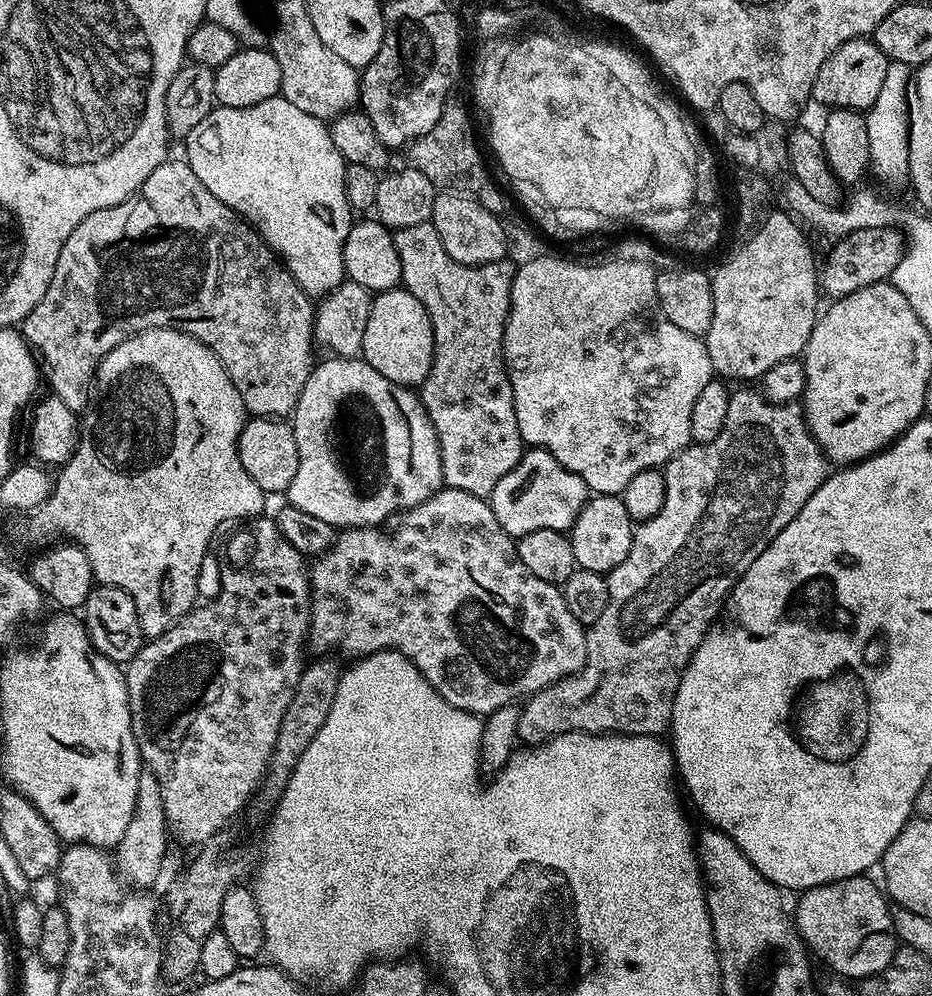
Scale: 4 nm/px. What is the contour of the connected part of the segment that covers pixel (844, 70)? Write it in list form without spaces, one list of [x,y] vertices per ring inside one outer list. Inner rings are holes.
[[[870,38],[856,39],[838,46],[824,62],[814,78],[811,99],[825,104],[825,109],[855,108],[867,110],[874,106],[882,82],[886,82],[886,70],[890,61]]]

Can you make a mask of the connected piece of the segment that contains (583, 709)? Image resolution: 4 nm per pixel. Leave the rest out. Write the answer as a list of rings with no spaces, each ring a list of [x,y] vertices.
[[[740,386],[736,393],[728,400],[728,405],[724,408],[724,421],[721,422],[721,432],[713,440],[708,440],[705,444],[693,442],[663,465],[662,471],[666,482],[666,498],[662,502],[662,510],[654,514],[654,518],[637,523],[632,534],[632,545],[630,554],[616,567],[613,572],[607,573],[608,581],[608,605],[606,610],[602,610],[602,618],[594,622],[587,629],[588,634],[588,657],[579,672],[574,676],[564,676],[558,682],[546,686],[541,692],[535,692],[523,701],[520,708],[520,721],[518,722],[517,737],[525,745],[535,746],[551,740],[553,736],[561,736],[567,732],[595,732],[597,734],[619,734],[621,736],[660,736],[669,731],[672,722],[672,707],[674,706],[674,694],[678,690],[680,675],[684,673],[684,668],[690,662],[694,650],[702,642],[702,638],[707,634],[708,629],[717,623],[722,612],[722,605],[727,601],[728,594],[733,586],[740,581],[740,577],[770,546],[770,542],[775,538],[789,522],[806,506],[806,502],[822,486],[822,482],[830,475],[830,461],[818,446],[818,442],[810,434],[808,424],[804,420],[804,409],[799,403],[773,404],[767,400],[755,387]]]

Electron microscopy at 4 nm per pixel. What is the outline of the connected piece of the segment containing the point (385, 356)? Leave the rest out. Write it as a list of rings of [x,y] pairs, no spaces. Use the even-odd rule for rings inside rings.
[[[403,286],[381,292],[370,306],[370,318],[366,318],[368,332],[362,334],[362,359],[382,378],[405,386],[423,385],[430,374],[432,355],[434,354],[434,330],[426,306],[414,298]]]

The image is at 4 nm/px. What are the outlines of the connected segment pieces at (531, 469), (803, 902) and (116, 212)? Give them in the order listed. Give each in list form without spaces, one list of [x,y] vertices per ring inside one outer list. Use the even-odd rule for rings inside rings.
[[[529,447],[518,466],[500,479],[498,486],[494,486],[490,503],[494,518],[498,518],[498,526],[502,526],[506,534],[519,538],[534,534],[534,530],[567,533],[589,499],[586,482],[582,482],[578,474],[570,474],[570,470],[566,470],[566,466],[562,466],[562,462],[545,448]]]
[[[867,875],[851,876],[826,886],[808,888],[798,897],[794,927],[805,947],[828,964],[839,977],[855,980],[888,971],[896,957],[898,941],[892,929],[890,901],[881,885]]]
[[[183,159],[165,160],[162,166],[158,166],[158,170],[154,170],[154,174],[150,174],[150,178],[146,178],[146,182],[142,182],[142,186],[132,196],[118,206],[90,214],[76,227],[74,234],[66,238],[66,246],[62,246],[62,254],[58,254],[58,266],[54,266],[54,278],[50,278],[50,286],[46,286],[46,294],[42,294],[42,302],[38,302],[38,306],[34,306],[34,310],[30,310],[30,314],[22,321],[24,339],[38,353],[46,369],[46,380],[48,376],[48,384],[52,387],[49,388],[51,395],[66,402],[66,406],[70,406],[70,410],[77,414],[83,413],[88,406],[89,388],[102,357],[110,350],[114,350],[114,346],[118,346],[126,338],[151,328],[173,328],[201,340],[220,359],[226,374],[230,374],[230,382],[234,382],[238,394],[242,394],[245,413],[252,416],[291,417],[302,394],[302,386],[306,386],[306,378],[310,378],[314,367],[313,301],[301,290],[298,282],[280,263],[276,253],[265,244],[264,239],[238,213],[230,210],[230,206],[218,202],[218,198],[214,198],[214,194],[210,194],[210,190],[206,190],[206,186],[198,182],[198,174],[194,174],[192,167]]]

